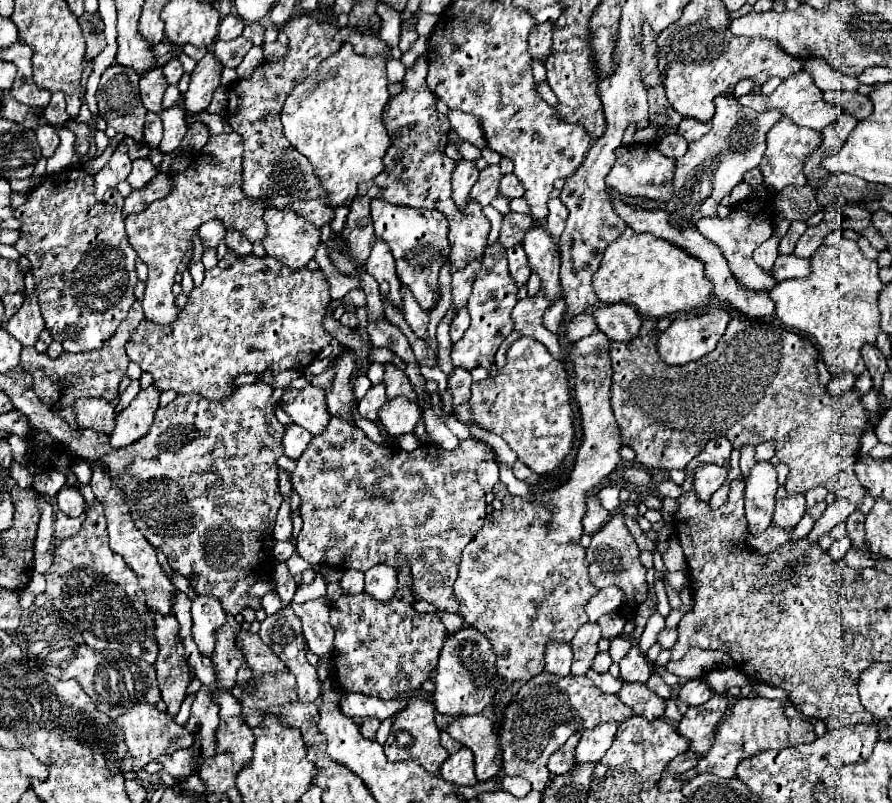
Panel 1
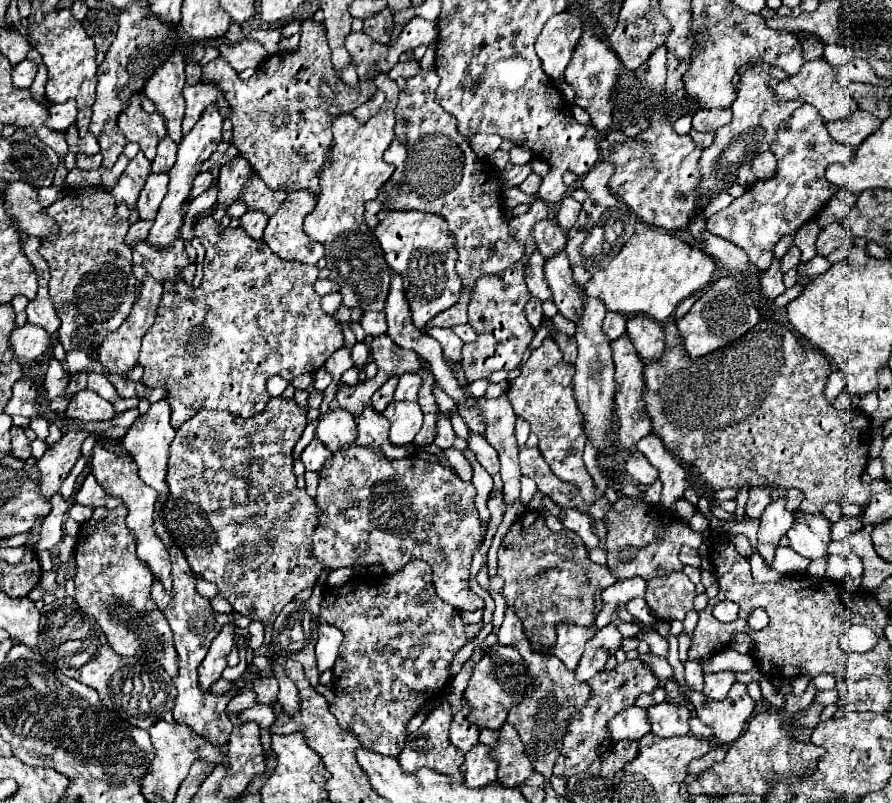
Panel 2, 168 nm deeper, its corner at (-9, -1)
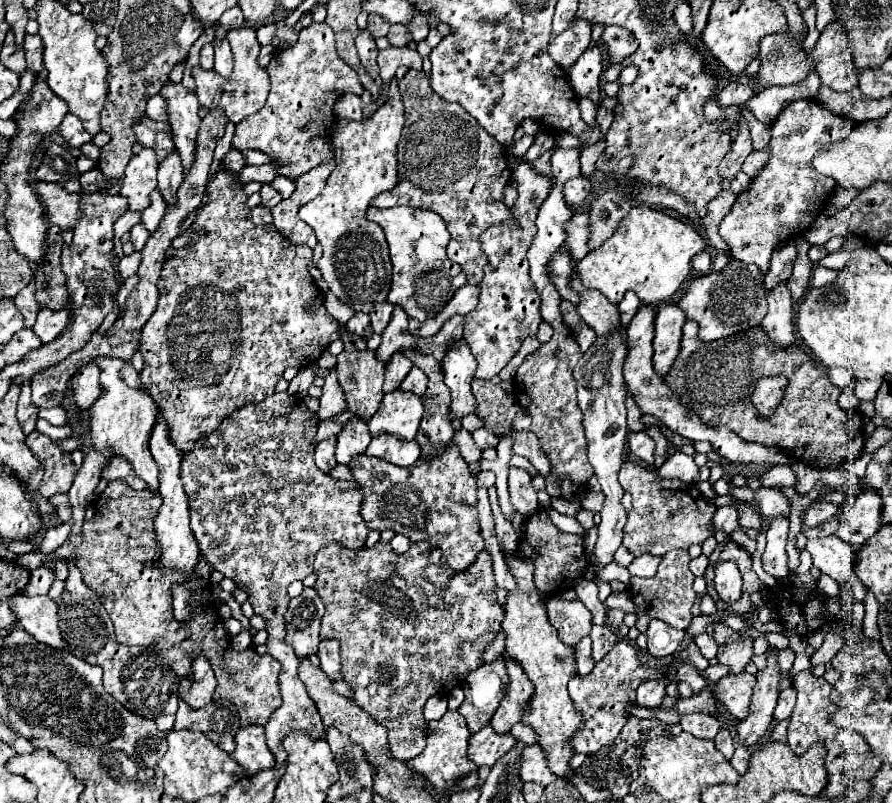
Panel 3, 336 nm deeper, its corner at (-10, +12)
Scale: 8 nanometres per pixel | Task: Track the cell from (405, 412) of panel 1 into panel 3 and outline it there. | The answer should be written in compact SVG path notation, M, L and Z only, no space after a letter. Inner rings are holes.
M395 390L383 396L381 408L367 422L371 434L395 434L401 440L413 440L423 416L423 402L419 396Z

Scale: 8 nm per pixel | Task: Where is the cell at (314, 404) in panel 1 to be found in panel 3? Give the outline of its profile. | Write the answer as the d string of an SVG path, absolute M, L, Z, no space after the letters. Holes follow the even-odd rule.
M353 416L347 420L337 434L337 448L335 448L335 458L339 464L347 464L353 456L363 454L367 444L371 442L371 434L367 430L367 424L363 418Z

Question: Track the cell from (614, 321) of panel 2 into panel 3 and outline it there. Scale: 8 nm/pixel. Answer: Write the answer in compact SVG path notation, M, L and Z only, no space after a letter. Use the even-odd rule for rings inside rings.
M627 292L625 296L623 296L623 300L617 304L617 308L619 308L619 316L621 316L621 326L623 328L627 328L629 326L629 322L631 322L631 318L635 316L635 310L639 310L639 298L635 296L635 292Z

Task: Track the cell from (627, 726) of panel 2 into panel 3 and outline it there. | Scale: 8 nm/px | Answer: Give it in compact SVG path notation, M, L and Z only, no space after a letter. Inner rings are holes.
M667 678L643 682L643 684L637 688L637 700L635 700L635 704L637 704L637 706L643 706L643 708L661 706L663 696L665 696L665 686L667 686Z

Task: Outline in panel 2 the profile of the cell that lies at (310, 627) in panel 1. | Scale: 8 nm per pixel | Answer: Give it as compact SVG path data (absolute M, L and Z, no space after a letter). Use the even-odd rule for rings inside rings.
M320 625L318 643L316 643L316 659L318 659L320 673L332 669L332 665L338 657L338 647L340 647L342 639L344 639L344 635L340 629L336 629L332 625Z

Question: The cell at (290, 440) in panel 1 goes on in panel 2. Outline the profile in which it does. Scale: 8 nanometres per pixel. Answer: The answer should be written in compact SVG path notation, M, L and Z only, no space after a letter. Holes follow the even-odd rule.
M312 439L312 443L302 451L302 461L306 465L306 471L322 471L324 463L330 459L330 451L324 447L322 441Z

